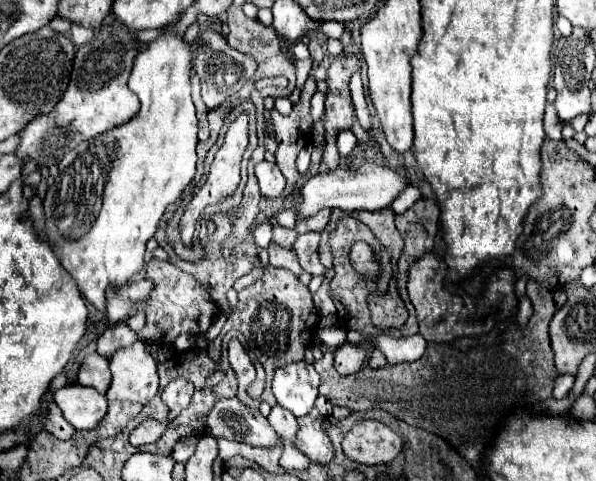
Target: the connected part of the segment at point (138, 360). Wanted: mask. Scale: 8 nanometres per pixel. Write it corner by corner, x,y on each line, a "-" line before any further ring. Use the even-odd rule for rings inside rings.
135,341
129,347
117,349
109,359
109,369
113,375
111,387
105,397
109,401
131,401
149,405
157,395
159,375
157,361
151,357
143,341

